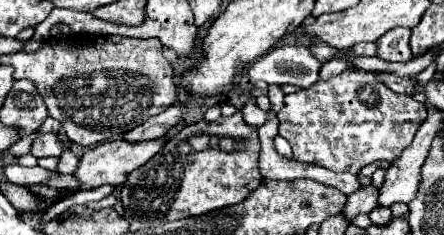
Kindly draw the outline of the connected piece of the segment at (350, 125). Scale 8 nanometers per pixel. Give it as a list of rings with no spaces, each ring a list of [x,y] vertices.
[[[351,67],[329,81],[317,81],[309,89],[299,89],[297,93],[285,95],[285,107],[279,111],[277,117],[279,135],[283,135],[291,143],[295,161],[321,165],[335,173],[359,173],[363,165],[375,161],[395,161],[395,157],[399,157],[399,153],[403,153],[403,149],[411,145],[415,133],[419,131],[419,125],[427,117],[427,107],[407,95],[393,93],[375,79],[373,71]]]

